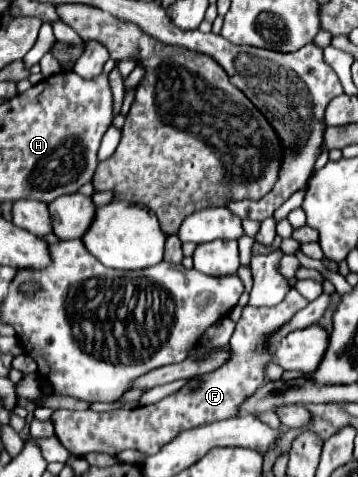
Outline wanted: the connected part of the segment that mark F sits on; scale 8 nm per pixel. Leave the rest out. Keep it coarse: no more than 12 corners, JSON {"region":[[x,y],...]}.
{"region":[[309,302],[245,306],[229,360],[151,406],[55,410],[75,456],[153,456],[183,430],[237,416],[267,344]]}

